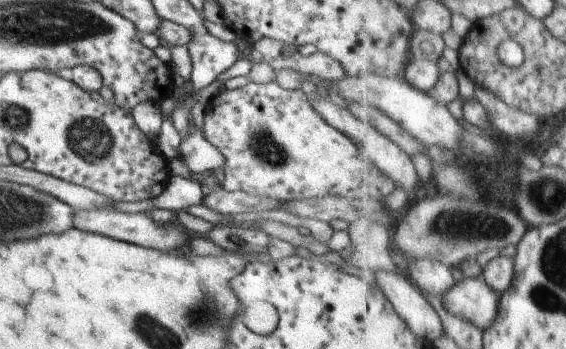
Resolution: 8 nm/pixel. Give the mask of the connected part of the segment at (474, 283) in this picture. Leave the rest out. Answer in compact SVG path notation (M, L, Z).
M463 277L453 283L453 286L442 296L444 308L451 315L459 319L468 320L474 326L484 331L494 323L498 315L498 294L485 280L477 280L475 277Z

